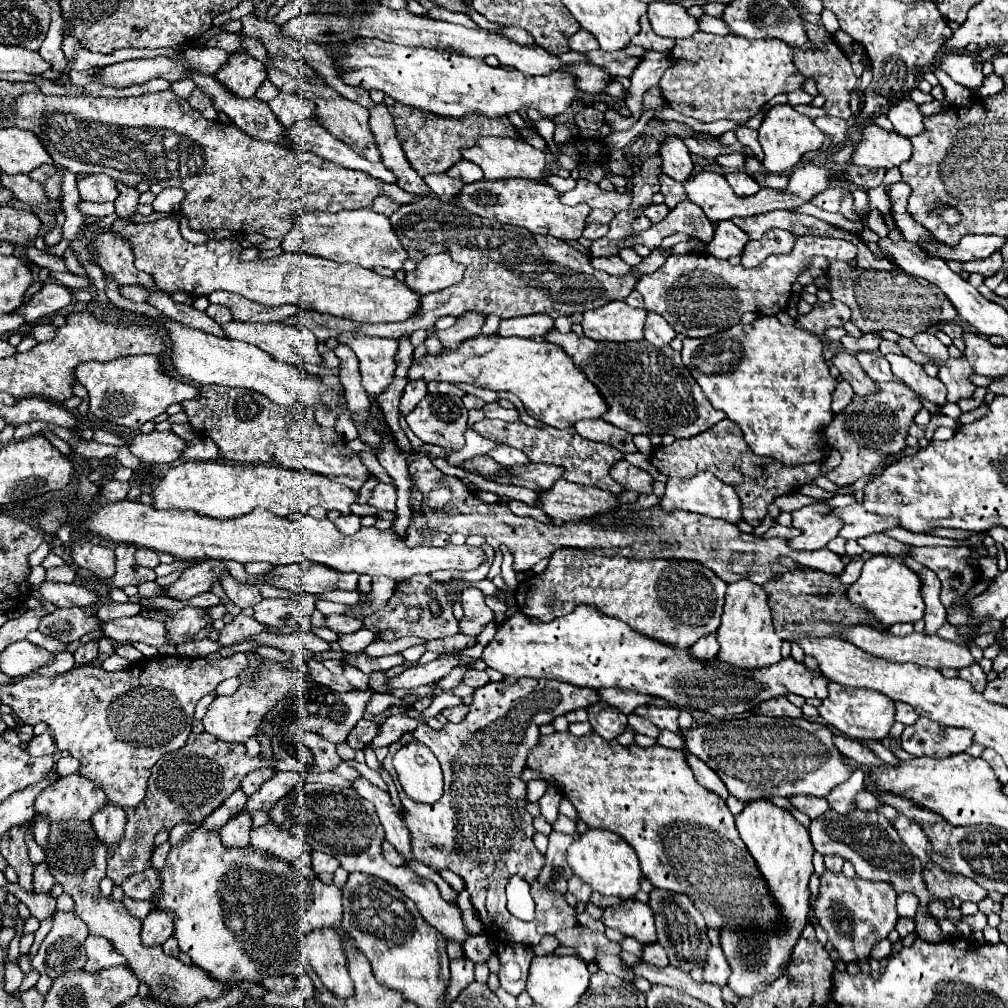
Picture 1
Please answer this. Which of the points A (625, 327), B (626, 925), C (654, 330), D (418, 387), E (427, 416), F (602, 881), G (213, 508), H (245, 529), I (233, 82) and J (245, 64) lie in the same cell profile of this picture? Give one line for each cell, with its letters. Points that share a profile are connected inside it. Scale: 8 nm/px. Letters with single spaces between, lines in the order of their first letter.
A
B
C
D
E
F
G
H
I J

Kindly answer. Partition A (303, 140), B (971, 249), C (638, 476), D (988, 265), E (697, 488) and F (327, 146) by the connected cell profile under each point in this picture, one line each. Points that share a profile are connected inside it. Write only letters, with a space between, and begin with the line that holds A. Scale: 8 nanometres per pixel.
A F
B
C
D
E

